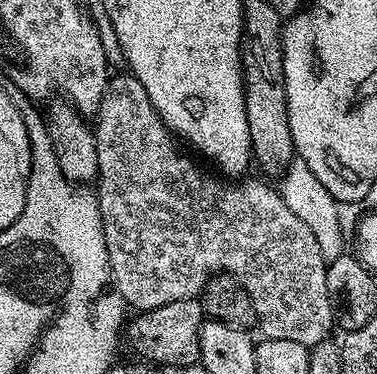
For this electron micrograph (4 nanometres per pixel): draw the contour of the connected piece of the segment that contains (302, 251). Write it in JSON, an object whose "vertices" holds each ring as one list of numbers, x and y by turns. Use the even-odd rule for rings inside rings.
{"vertices":[[131,75,125,77,113,76,109,80,100,109,94,115,96,142,98,143,98,175,94,182,96,202,100,205,102,215,102,231,106,235,106,251,110,259,112,285,123,299,125,306,133,310,143,311,154,307,166,307,166,303,178,303,178,299,199,298,208,286,208,278,215,273,228,273,237,277,244,290,250,295,254,304,257,328,264,332,263,336,269,341,274,339,290,339,290,343,302,343,306,346,317,345,329,340,331,329,334,329,334,314,330,295,326,291,326,271,328,266,314,234,290,207,286,207,284,196,279,188,267,185,264,181,248,181,249,179,225,179,223,176,211,177,204,169,199,169,182,150,177,138,164,126,164,120,158,115,154,103,150,103,150,95,146,95,146,87,138,83,138,79]]}

